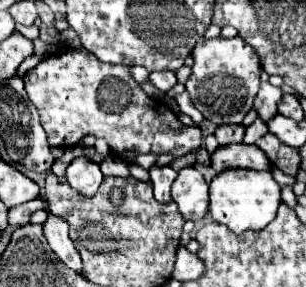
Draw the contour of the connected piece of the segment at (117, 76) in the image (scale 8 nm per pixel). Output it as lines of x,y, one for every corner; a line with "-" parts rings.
67,50
65,54
49,56
49,58
41,60
31,72
27,72
27,74
23,76
23,80
25,80
25,90
27,90
27,94
29,94
29,100
33,102
33,106
35,106
37,112
39,112
41,124
43,124
43,128
45,128
45,132
47,132
47,138
49,138
49,144
51,144
51,146
59,146
59,148
75,146
75,144
81,142
83,136
91,134
91,136
95,136
95,138
105,138
107,144
109,144
109,148
111,148
115,154
123,154
123,152
135,152
135,154
173,154
175,158
179,158
179,156
185,156
185,154
189,154
189,152
199,152
199,150
203,148
203,130
201,130
199,126
191,126
191,128
189,128
189,126
183,126
183,124
175,118
175,114
171,114
171,110
165,110
165,112
169,112
169,116
167,116
167,118
163,116
163,122
161,122
159,102
157,102
155,98
147,96
147,94
139,88
139,84
137,84
137,82
131,78
131,74
129,74
129,66
111,66
111,64
99,62
91,52
85,52
85,50

